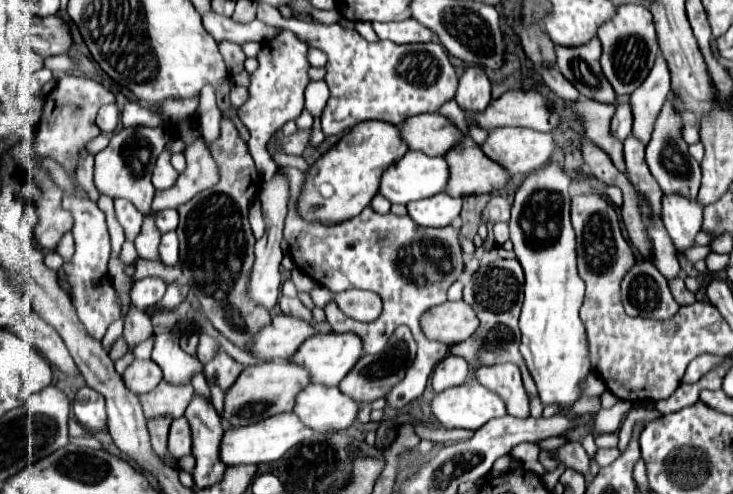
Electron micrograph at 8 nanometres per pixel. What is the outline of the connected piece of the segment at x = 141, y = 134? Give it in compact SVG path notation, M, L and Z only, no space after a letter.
M130 128L130 130L120 130L110 138L110 144L98 152L96 164L94 164L94 184L100 194L106 194L110 198L126 198L138 210L146 212L150 208L152 196L154 196L154 186L150 182L152 178L152 168L164 146L170 142L172 134L168 128Z

